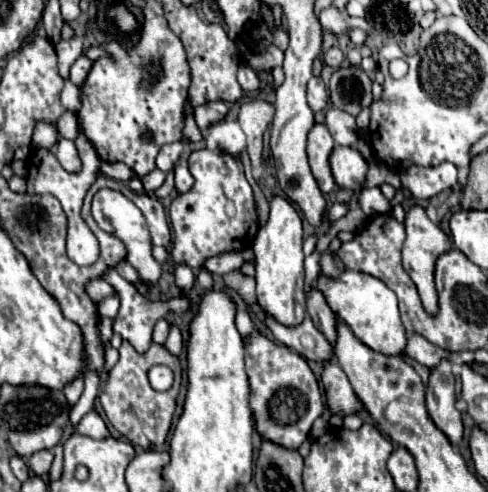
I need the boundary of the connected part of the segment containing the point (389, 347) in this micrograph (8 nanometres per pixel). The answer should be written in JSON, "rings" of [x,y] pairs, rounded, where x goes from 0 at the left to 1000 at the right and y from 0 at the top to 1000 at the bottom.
{"rings":[[[705,549],[705,565],[676,569],[668,561],[652,561],[648,581],[664,593],[672,622],[721,667],[721,675],[734,683],[738,695],[746,695],[766,715],[795,724],[820,724],[828,715],[832,671],[820,650],[816,610],[811,598],[783,569],[746,553]]]}

